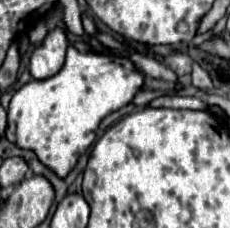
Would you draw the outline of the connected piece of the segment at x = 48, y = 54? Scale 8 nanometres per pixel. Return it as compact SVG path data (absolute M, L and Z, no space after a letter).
M51 29L45 41L31 55L31 63L29 63L31 77L39 81L53 77L63 67L65 49L67 49L65 33L61 29Z

